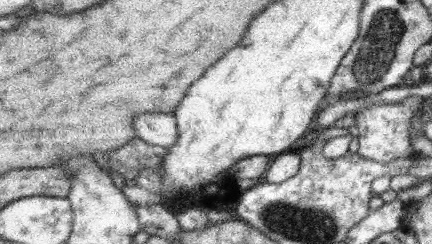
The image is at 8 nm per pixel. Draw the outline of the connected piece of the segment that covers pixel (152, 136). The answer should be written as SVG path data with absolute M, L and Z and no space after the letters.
M173 113L139 114L135 118L134 127L138 132L138 137L152 146L169 149L176 144L177 138L179 138L176 118Z

